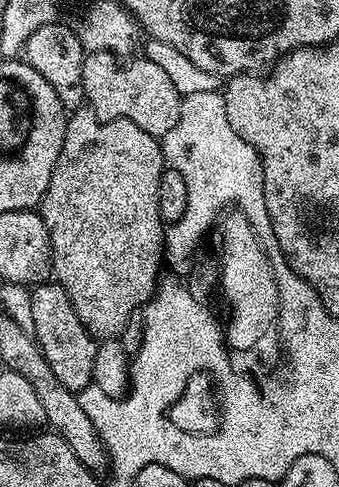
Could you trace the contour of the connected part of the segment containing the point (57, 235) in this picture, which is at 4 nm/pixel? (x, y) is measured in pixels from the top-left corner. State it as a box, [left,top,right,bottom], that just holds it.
[39,105,167,340]

